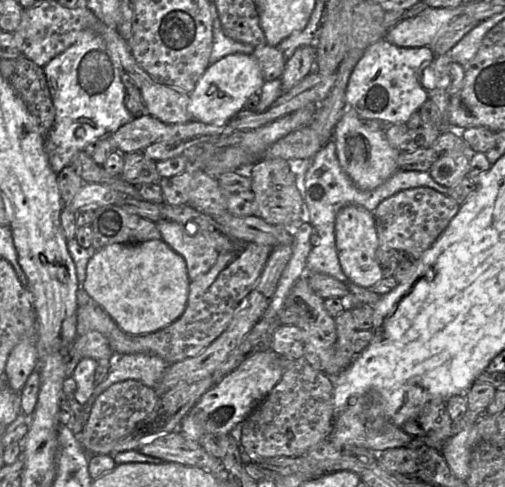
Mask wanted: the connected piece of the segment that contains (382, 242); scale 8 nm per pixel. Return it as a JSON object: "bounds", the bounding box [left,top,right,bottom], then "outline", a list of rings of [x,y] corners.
{"bounds":[373,187,460,260],"outline":[[[429,187],[406,189],[385,199],[373,212],[379,247],[405,250],[418,260],[447,228],[460,206],[448,195]]]}

